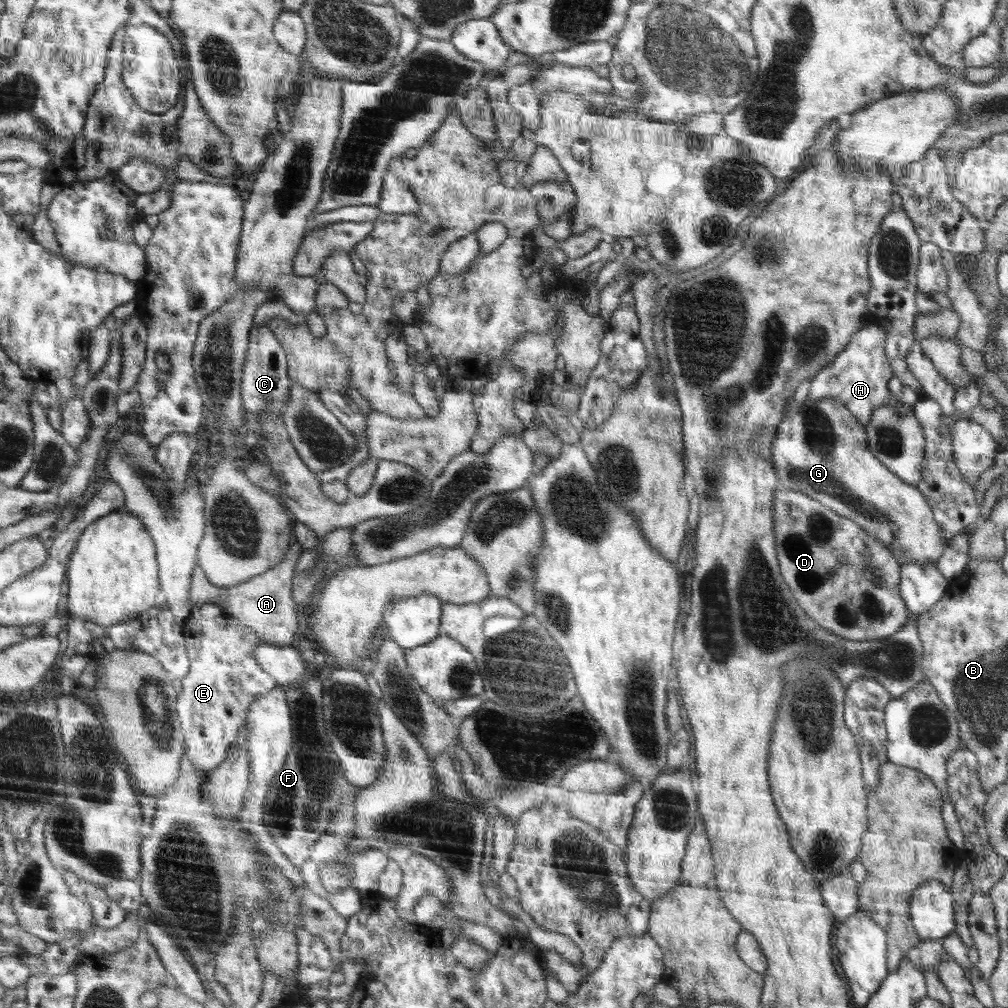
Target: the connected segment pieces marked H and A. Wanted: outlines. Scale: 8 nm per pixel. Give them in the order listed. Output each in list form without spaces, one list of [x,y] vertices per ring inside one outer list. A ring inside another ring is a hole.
[[[866,324],[865,327],[862,327],[850,339],[847,347],[834,357],[833,361],[819,370],[816,376],[813,376],[810,380],[808,398],[811,401],[839,400],[852,413],[852,416],[860,421],[862,426],[870,424],[874,416],[873,412],[880,405],[886,403],[902,405],[888,389],[888,380],[893,377],[893,370],[884,350],[886,333],[882,326]]]
[[[294,540],[293,546],[289,548],[289,555],[285,556],[281,564],[233,587],[213,585],[200,566],[196,566],[192,590],[189,592],[189,604],[192,608],[194,605],[214,602],[224,613],[235,616],[242,624],[253,629],[263,642],[292,644],[298,630],[298,608],[294,604],[295,600],[292,600],[292,570],[297,566],[296,562],[302,552],[301,544]]]

